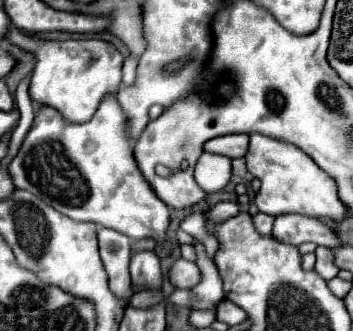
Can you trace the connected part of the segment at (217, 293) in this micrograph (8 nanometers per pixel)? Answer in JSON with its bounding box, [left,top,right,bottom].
[191,242,223,310]

